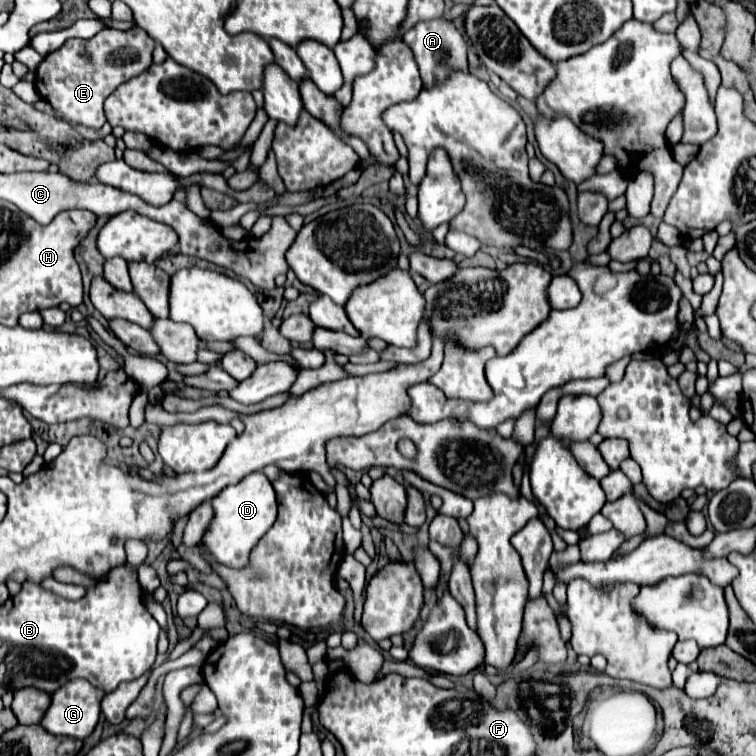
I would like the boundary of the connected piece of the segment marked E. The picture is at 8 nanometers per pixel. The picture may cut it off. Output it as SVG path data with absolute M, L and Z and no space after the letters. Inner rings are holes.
M134 27L132 33L104 29L90 41L68 39L60 49L44 57L42 65L36 71L36 89L40 97L52 105L60 121L68 123L70 127L84 125L98 131L106 123L106 97L132 75L138 75L152 65L152 49L154 39L140 27ZM128 55L132 55L132 65L128 63ZM140 65L144 65L144 69L136 71L136 67Z

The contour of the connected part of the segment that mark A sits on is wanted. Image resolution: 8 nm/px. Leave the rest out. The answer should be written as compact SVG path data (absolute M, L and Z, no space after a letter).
M444 17L430 19L430 21L418 21L412 29L406 31L406 45L412 49L424 87L434 85L442 77L448 75L448 69L468 69L468 47L462 39L462 33L456 29L456 25Z

